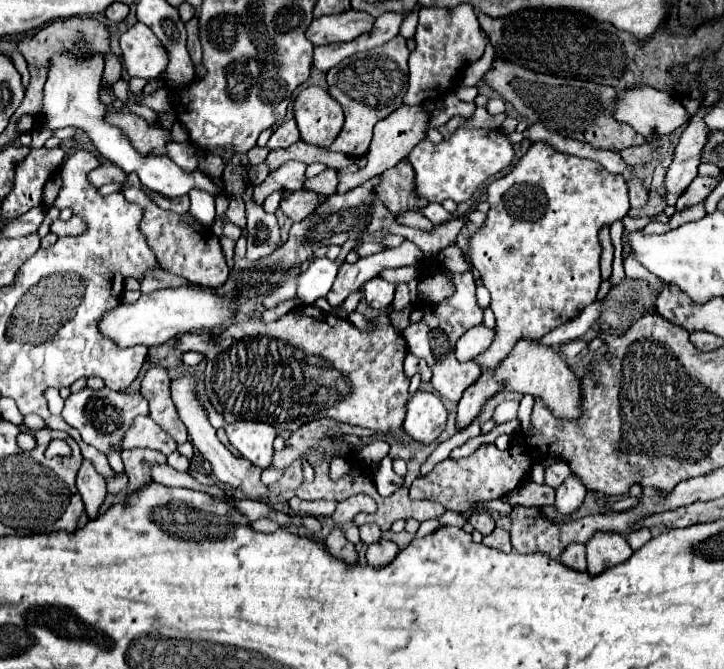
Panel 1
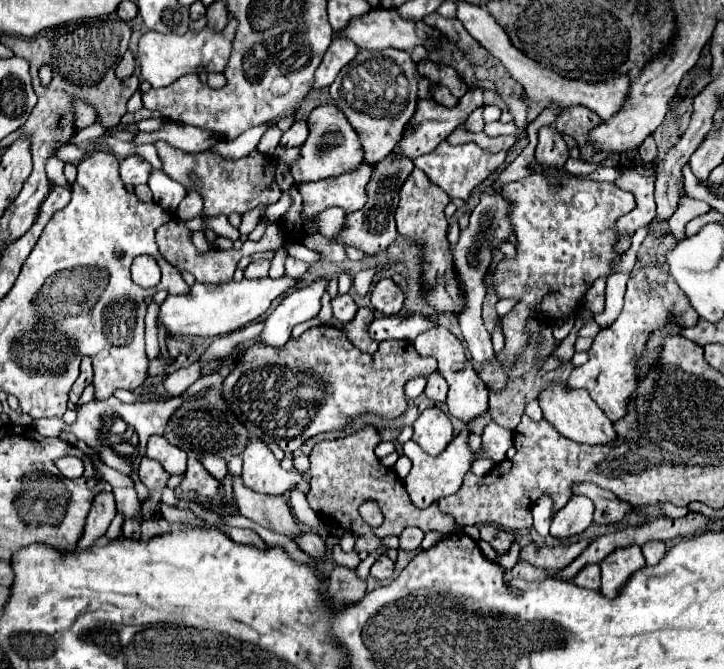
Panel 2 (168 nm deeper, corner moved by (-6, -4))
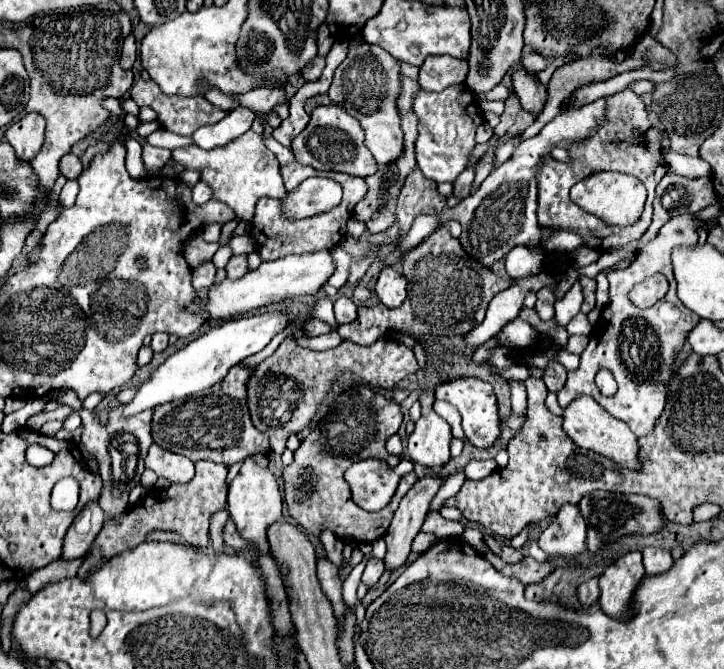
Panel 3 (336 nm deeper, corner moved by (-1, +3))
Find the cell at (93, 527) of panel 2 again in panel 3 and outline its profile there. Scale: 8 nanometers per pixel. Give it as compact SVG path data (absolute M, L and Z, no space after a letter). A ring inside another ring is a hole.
M94 501L92 505L86 505L80 517L76 517L76 521L72 523L72 529L68 529L66 533L64 547L62 547L62 559L70 561L70 559L84 557L90 551L102 525L104 525L104 513L98 507L98 503Z

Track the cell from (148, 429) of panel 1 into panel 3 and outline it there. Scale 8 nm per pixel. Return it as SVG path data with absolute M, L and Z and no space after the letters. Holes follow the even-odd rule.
M152 445L148 451L146 469L152 469L170 483L188 483L194 477L194 463L188 457L164 451L158 445Z

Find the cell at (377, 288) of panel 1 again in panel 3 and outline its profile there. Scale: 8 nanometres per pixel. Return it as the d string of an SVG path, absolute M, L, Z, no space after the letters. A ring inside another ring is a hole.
M384 267L374 291L380 303L386 307L398 307L406 299L406 277L392 267Z

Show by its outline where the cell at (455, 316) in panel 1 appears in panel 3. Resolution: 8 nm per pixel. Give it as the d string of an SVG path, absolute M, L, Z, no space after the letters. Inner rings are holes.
M460 377L460 379L454 379L454 381L446 381L446 383L436 387L436 399L448 401L450 405L454 405L460 411L462 429L464 429L468 441L472 445L476 445L478 449L492 447L496 443L496 439L500 437L498 403L496 403L496 395L494 395L490 383L486 383L482 379L476 379L476 377ZM490 427L492 427L492 431L490 431ZM494 427L496 427L496 431L494 431Z

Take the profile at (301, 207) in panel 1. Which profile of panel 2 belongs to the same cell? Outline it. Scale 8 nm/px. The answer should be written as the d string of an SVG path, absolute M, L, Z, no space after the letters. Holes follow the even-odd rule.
M339 206L325 208L323 212L319 212L319 214L313 216L313 224L315 224L317 232L323 234L323 236L327 236L327 238L337 236L337 232L341 230L343 222L345 222L345 210L339 208Z

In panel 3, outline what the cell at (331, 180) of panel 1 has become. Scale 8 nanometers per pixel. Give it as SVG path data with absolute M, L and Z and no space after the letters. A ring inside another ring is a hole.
M298 161L282 165L280 173L282 173L286 189L294 189L296 185L300 185L300 181L304 181L304 177L334 179L344 187L344 197L342 197L342 203L336 209L332 209L332 213L324 213L324 215L308 219L308 221L284 221L280 217L280 201L270 199L270 197L262 197L256 203L256 213L252 217L252 225L250 225L250 231L248 231L248 235L252 237L252 243L256 245L256 251L260 253L262 261L274 261L274 259L290 255L290 253L310 253L310 251L322 251L322 249L336 247L346 235L346 223L348 223L348 219L352 219L356 203L366 195L366 189L368 189L366 181L362 177L360 179L348 177L348 175L336 173L336 171L316 171L308 165L300 165Z

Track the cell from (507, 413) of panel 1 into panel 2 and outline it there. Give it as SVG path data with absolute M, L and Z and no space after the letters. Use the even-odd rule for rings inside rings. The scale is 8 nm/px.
M481 454L475 462L473 462L473 466L471 466L471 470L475 472L475 474L479 474L479 476L485 476L485 472L489 472L493 468L493 462L485 456L485 454Z

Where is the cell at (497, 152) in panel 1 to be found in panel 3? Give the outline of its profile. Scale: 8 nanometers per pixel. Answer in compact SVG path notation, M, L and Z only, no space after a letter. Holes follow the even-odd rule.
M452 85L441 92L420 90L413 100L413 111L418 117L418 137L416 137L416 161L426 179L436 183L452 183L468 163L468 155L474 149L476 129L484 121L478 99L468 91L468 99L460 99L462 88Z

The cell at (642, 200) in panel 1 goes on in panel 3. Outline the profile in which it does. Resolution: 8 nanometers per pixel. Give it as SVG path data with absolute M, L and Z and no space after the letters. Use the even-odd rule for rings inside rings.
M622 89L620 93L606 97L606 125L600 127L594 135L584 139L582 143L576 143L568 149L570 161L558 163L552 157L544 157L544 165L538 171L538 223L542 227L554 227L554 229L566 229L582 237L582 245L592 247L596 251L610 251L620 249L636 239L640 239L646 229L652 223L652 199L654 189L660 183L660 179L668 173L668 165L664 163L664 143L660 129L650 123L646 107L632 89ZM594 171L618 171L626 175L638 177L646 189L648 189L648 201L644 209L642 223L636 223L628 227L608 226L596 216L584 212L571 201L570 187L584 177L588 177Z

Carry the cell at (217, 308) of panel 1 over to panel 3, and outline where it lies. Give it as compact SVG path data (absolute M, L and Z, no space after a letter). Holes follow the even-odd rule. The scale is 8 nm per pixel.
M330 251L286 255L276 261L262 263L256 271L248 271L244 277L240 277L236 281L224 279L220 285L212 285L210 297L206 301L196 299L196 303L192 303L190 309L192 311L206 309L212 319L220 319L220 317L240 315L244 311L252 311L252 309L260 309L270 303L278 303L282 299L294 299L300 295L314 295L314 293L318 293L318 289L322 285L326 285L326 281L334 273L334 269L336 269L336 265L334 265Z

